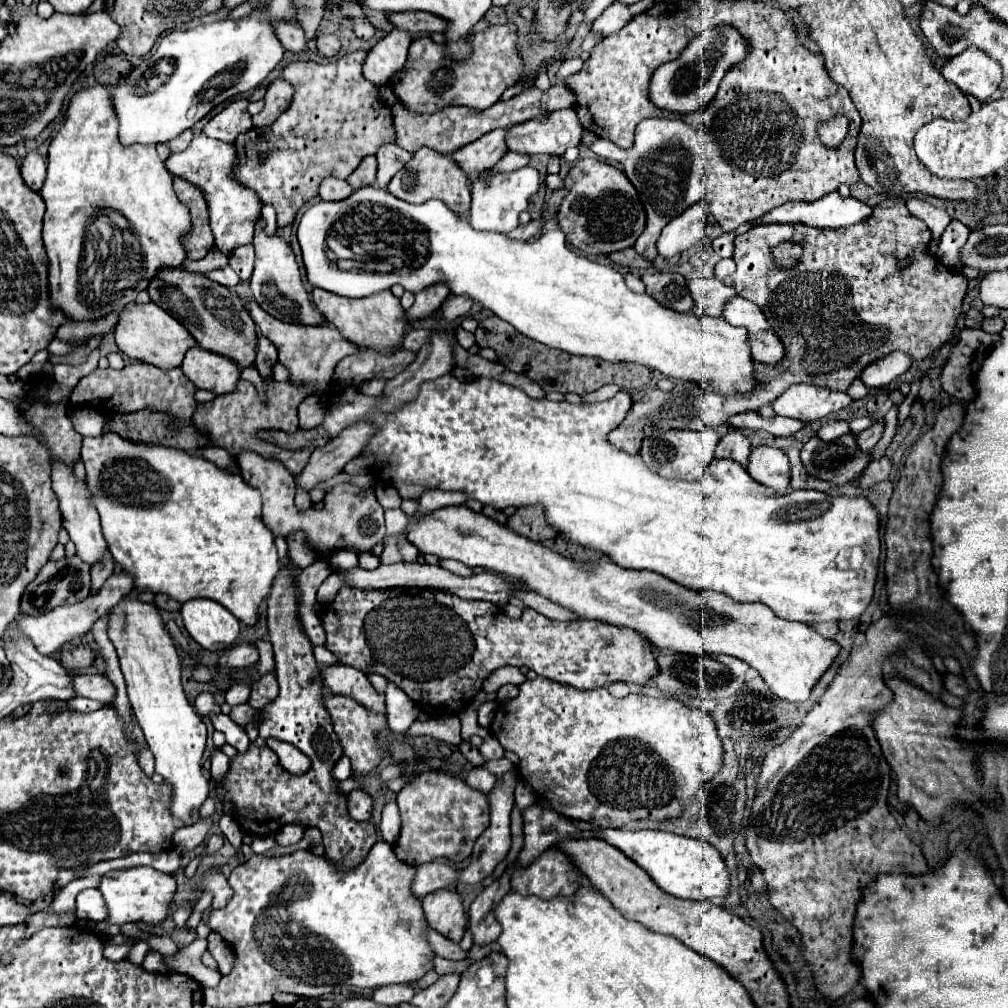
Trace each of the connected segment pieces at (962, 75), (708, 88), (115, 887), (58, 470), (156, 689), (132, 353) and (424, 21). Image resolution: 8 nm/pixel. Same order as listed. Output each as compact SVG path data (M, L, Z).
M971 46L959 56L947 60L941 74L959 90L973 94L977 100L987 100L999 88L1003 68L999 68L999 62L991 60L991 56L981 52L977 46Z
M717 26L693 36L675 60L661 64L653 72L649 82L649 100L661 110L677 114L689 114L705 108L715 96L723 76L735 66L735 62L743 62L747 58L747 48L747 38L737 28L729 26Z
M135 866L125 870L111 870L101 876L99 890L107 904L107 920L99 924L91 924L93 928L105 932L111 924L125 924L125 922L147 922L147 924L159 924L169 908L169 902L175 894L175 876L159 872L149 866Z
M61 462L53 464L53 490L61 502L61 514L63 514L63 526L67 528L73 544L77 546L77 556L87 562L89 566L93 564L99 564L107 552L107 544L103 540L103 534L101 534L101 524L99 524L99 514L97 510L89 504L89 494L87 494L87 488L85 488L85 482L75 482L75 476L73 472L63 466Z
M121 600L111 610L109 638L121 662L133 714L155 756L155 772L173 788L169 810L177 820L191 820L209 796L209 780L201 770L207 730L181 688L181 664L173 638L165 630L157 608L139 600Z
M127 304L119 310L119 320L115 324L115 342L123 354L133 360L141 360L159 368L175 368L181 364L185 352L195 346L193 336L165 310L157 304Z
M395 12L389 16L393 26L407 32L445 32L447 20L427 12Z

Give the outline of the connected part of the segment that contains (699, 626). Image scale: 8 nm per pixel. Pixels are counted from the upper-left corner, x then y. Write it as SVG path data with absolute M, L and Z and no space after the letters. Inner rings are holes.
M465 506L439 508L437 512L421 518L417 524L409 522L405 534L421 554L453 558L469 568L481 566L491 572L511 576L529 586L533 592L573 610L579 618L631 628L643 634L643 638L659 650L735 656L757 670L773 694L789 702L807 700L815 682L839 654L837 642L817 634L803 622L777 618L765 604L741 604L711 590L687 590L661 574L625 570L611 564L607 558L603 558L603 562L573 560L545 548L543 544L517 536L503 524L497 524Z

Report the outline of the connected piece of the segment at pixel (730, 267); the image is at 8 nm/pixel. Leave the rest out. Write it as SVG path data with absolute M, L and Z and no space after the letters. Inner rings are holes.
M731 258L719 260L719 262L715 264L715 278L719 278L719 280L725 280L725 278L731 276L733 272L735 272L735 262L733 262Z

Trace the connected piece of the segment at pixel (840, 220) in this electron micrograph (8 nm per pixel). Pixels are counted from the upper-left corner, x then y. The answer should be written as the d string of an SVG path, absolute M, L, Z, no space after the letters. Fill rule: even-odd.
M837 190L815 202L787 202L773 208L753 224L807 224L811 228L843 228L867 220L873 208L855 198L843 198Z

